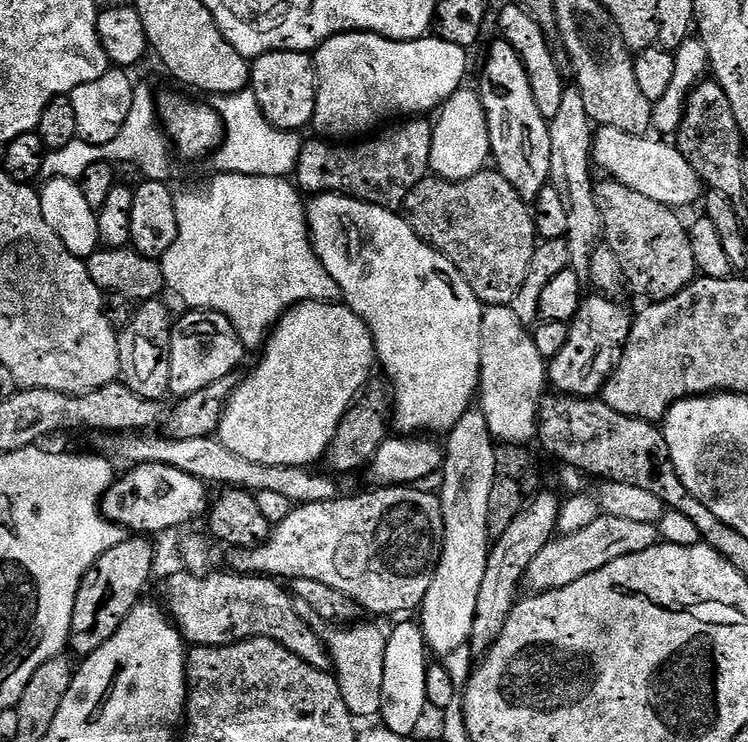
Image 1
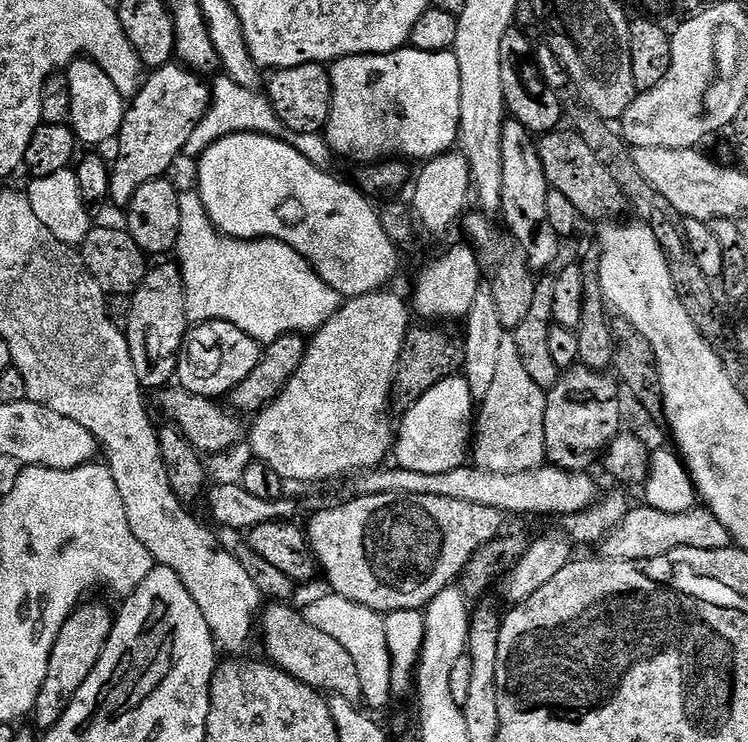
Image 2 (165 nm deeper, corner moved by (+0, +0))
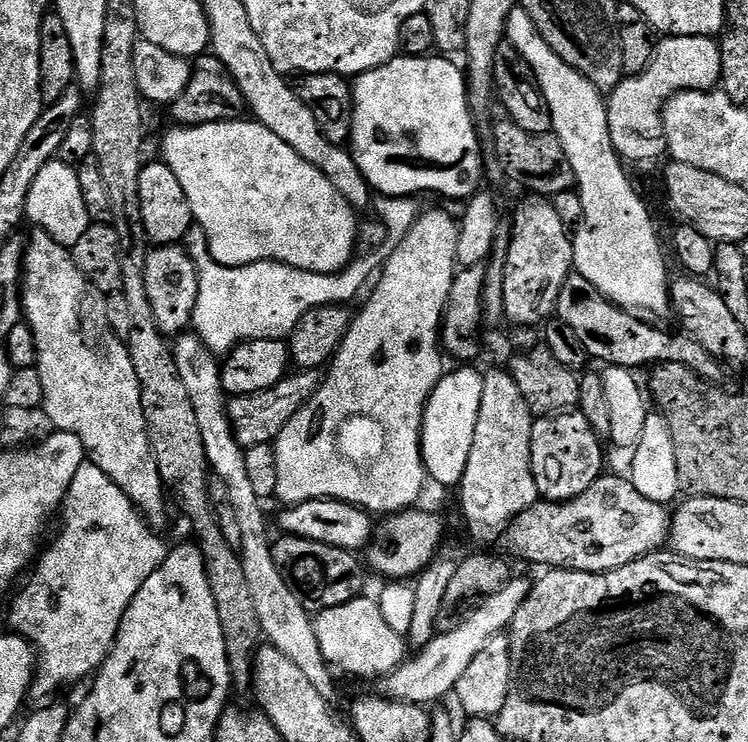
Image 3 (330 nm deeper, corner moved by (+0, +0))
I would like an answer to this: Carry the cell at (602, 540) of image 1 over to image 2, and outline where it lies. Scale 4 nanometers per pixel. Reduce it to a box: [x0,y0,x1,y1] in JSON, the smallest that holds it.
[598,506,732,562]

